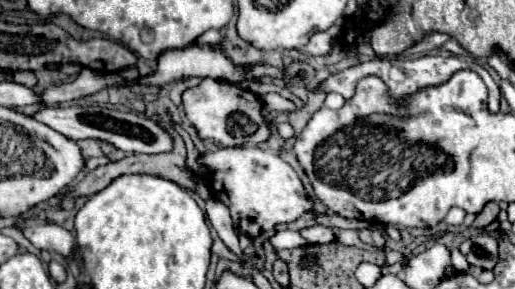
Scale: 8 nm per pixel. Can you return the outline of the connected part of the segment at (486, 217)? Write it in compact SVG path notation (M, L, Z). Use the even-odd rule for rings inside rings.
M497 202L485 204L485 208L477 214L477 218L475 218L475 222L473 222L473 228L485 228L485 226L489 226L493 220L497 220L497 214L499 214Z

